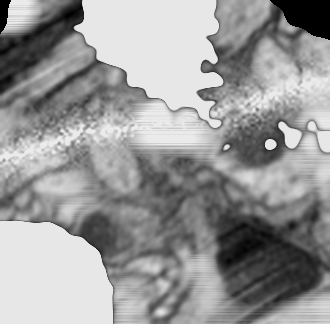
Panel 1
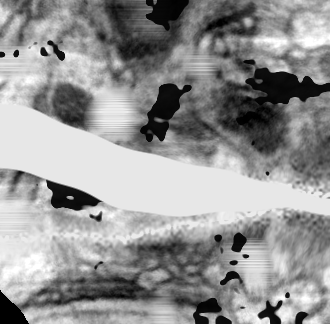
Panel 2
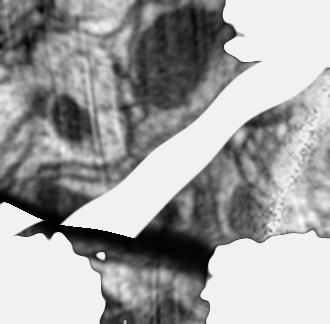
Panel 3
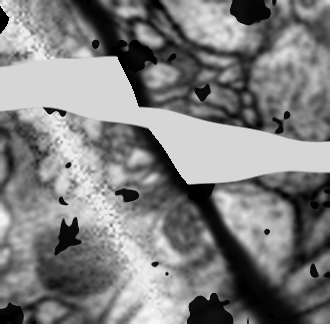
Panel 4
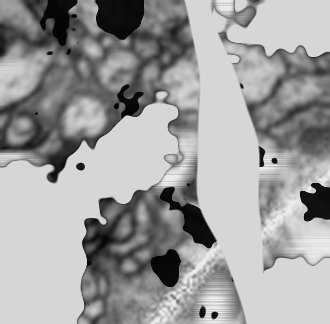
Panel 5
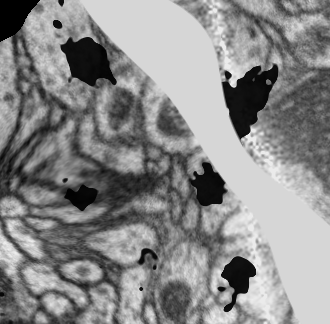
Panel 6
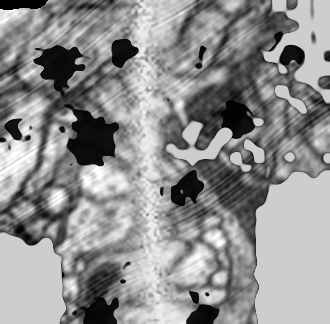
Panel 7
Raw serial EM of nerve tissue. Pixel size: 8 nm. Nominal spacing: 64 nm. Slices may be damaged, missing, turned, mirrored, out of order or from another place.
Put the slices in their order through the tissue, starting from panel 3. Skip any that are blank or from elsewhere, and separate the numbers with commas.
3, 2, 1, 6, 7, 4, 5

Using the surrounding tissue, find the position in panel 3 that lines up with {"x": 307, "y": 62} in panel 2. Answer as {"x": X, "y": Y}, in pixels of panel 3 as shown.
{"x": 325, "y": 158}

